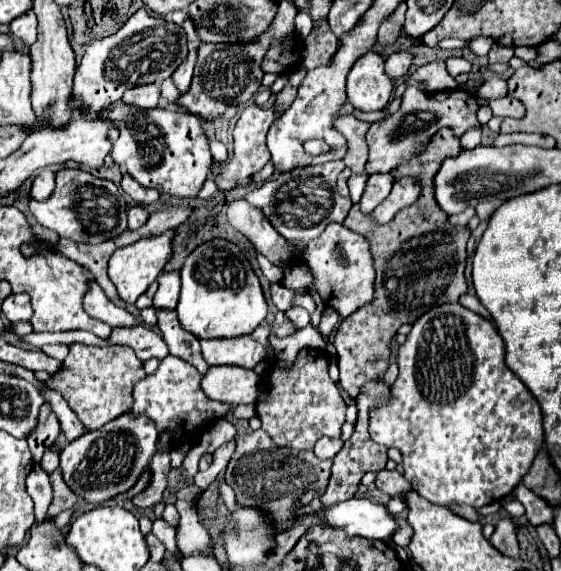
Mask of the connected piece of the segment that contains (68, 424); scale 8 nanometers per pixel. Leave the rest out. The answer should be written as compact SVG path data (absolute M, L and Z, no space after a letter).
M42 390L42 396L46 398L48 404L52 404L52 410L56 412L60 426L62 426L62 434L68 438L68 442L80 438L86 430L80 424L80 420L76 418L76 414L70 410L70 406L64 402L64 398L60 398L60 394L52 394L52 390Z

